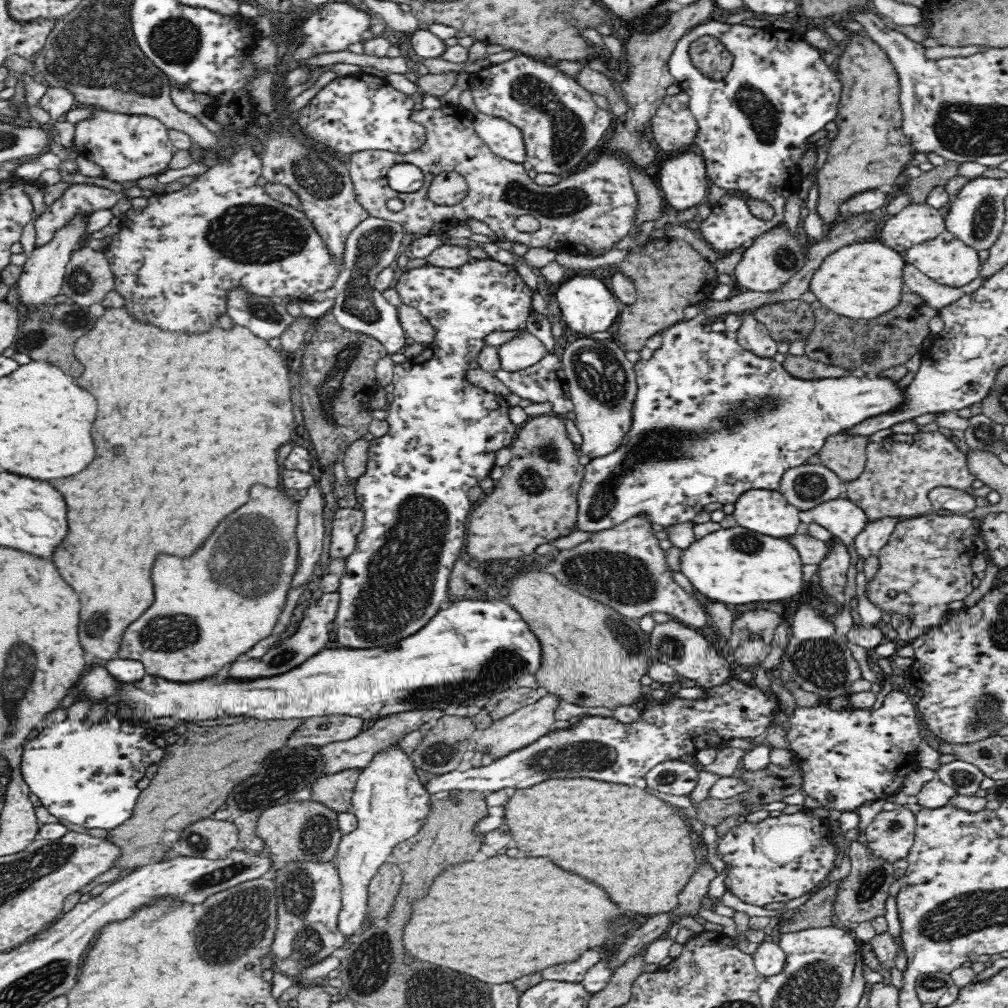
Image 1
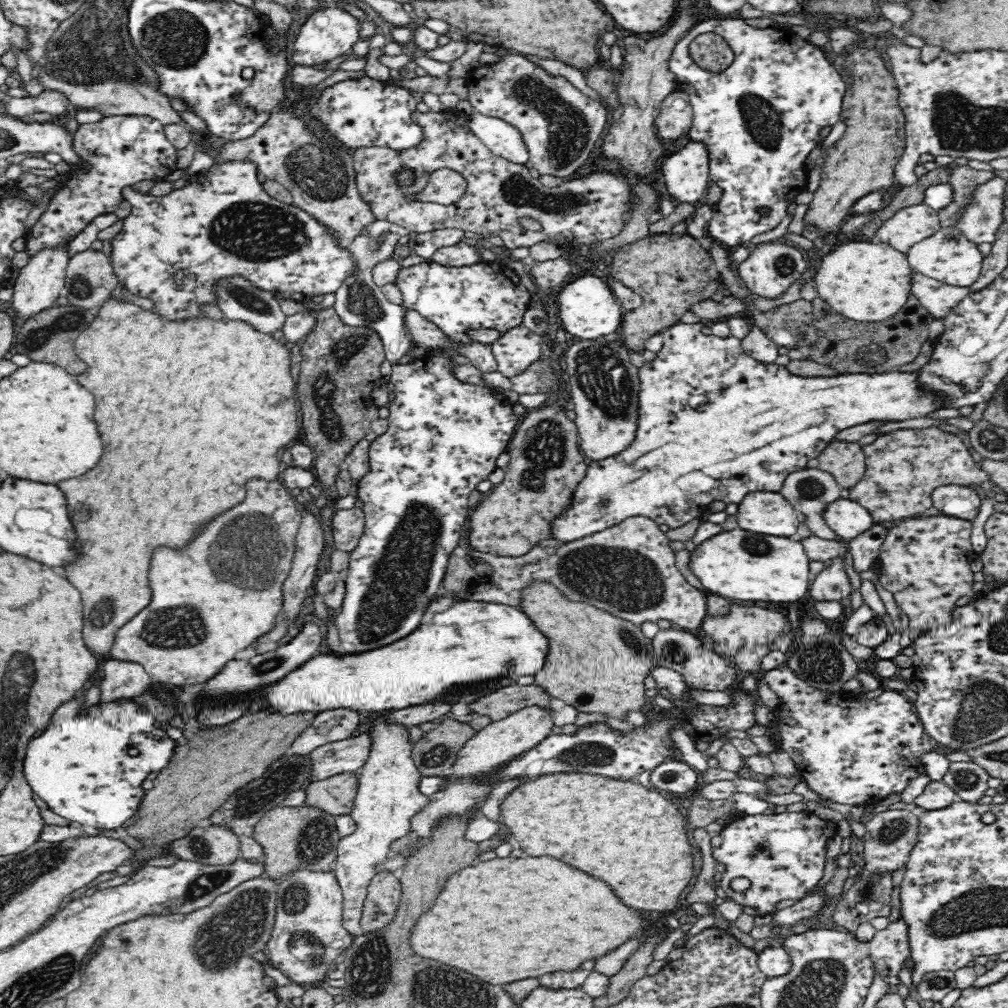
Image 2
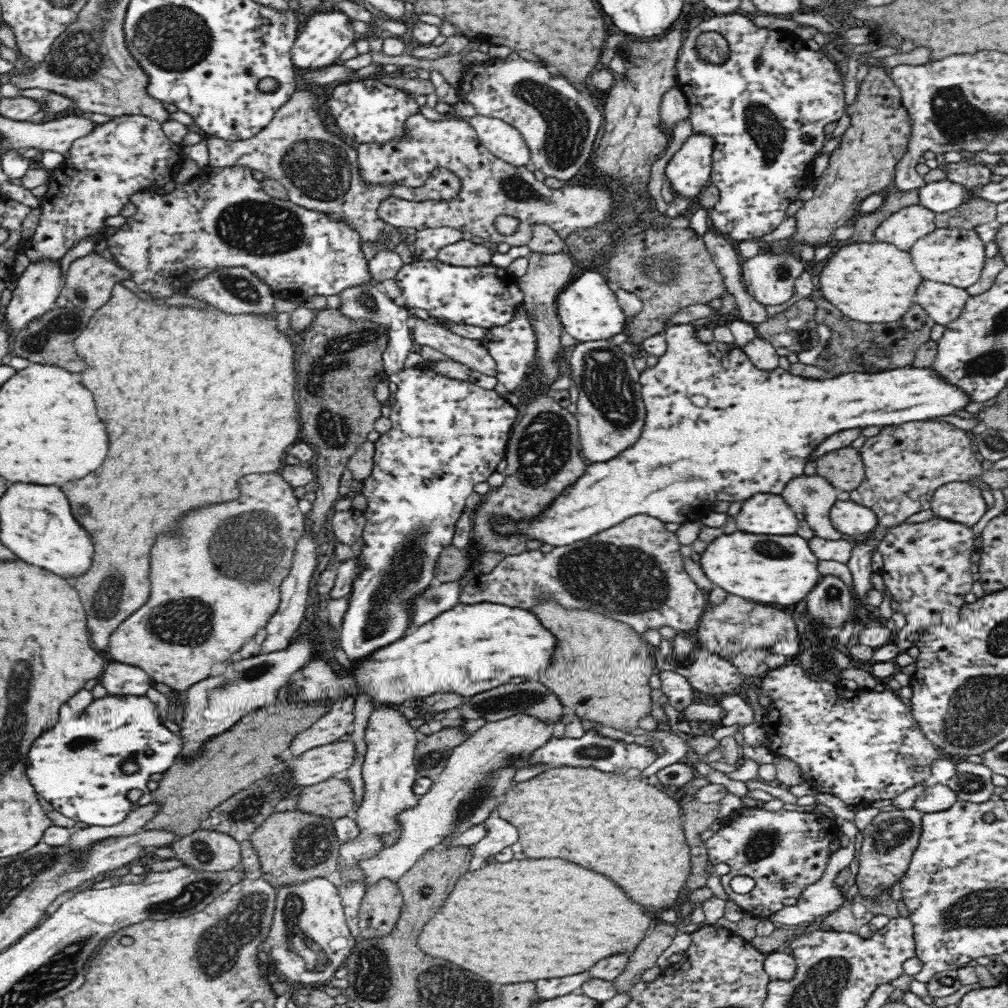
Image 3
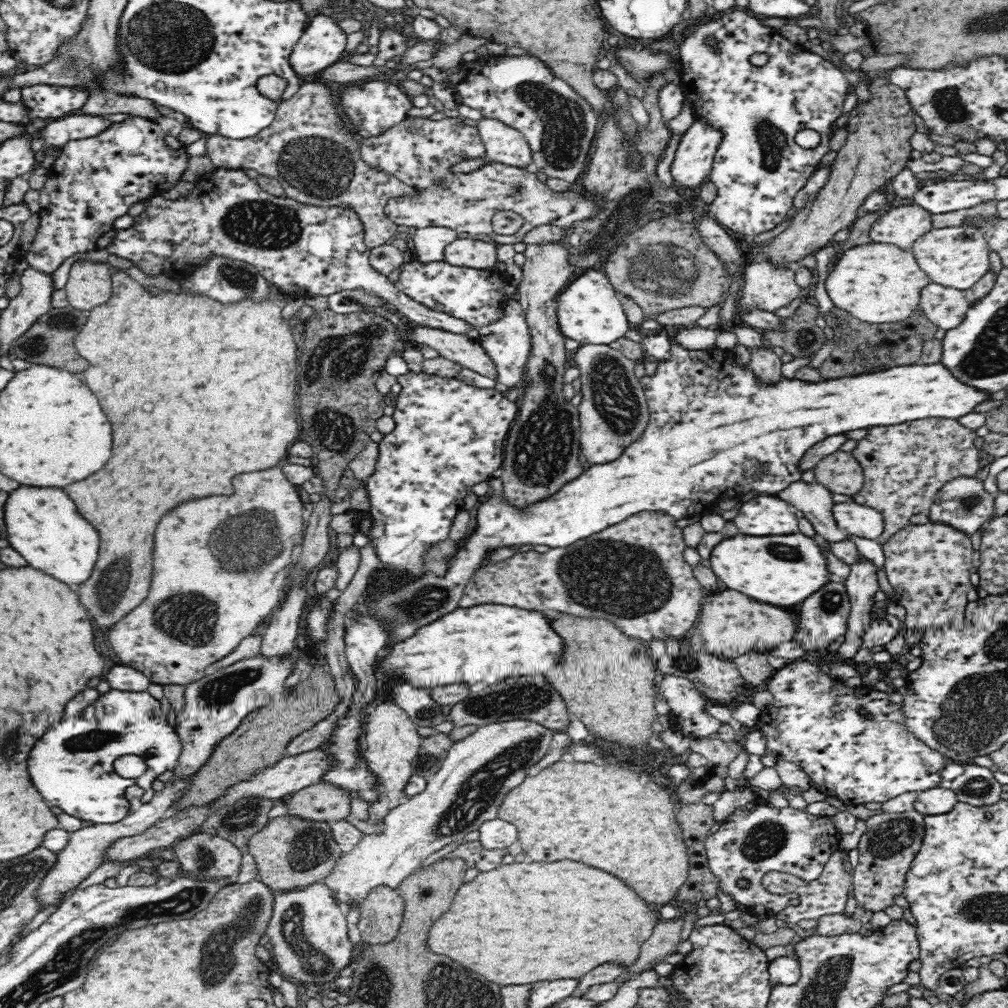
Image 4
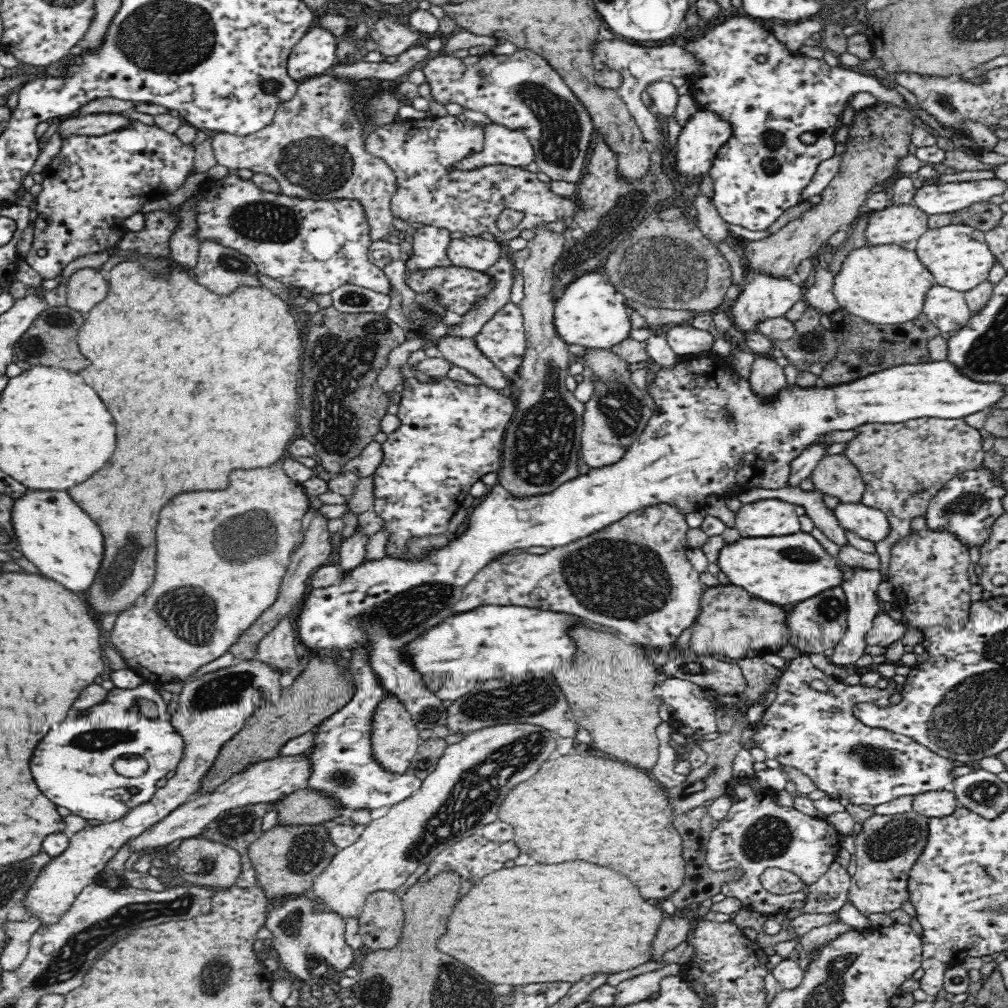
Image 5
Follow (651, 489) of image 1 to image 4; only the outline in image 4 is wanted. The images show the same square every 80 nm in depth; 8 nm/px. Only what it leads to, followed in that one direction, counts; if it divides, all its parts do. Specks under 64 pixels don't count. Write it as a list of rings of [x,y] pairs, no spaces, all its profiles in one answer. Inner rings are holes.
[[[668,328],[670,356],[659,361],[656,371],[639,378],[647,405],[649,421],[642,436],[627,446],[621,456],[602,465],[591,465],[576,480],[568,482],[556,494],[538,502],[538,506],[514,509],[504,501],[501,477],[488,479],[492,496],[478,508],[478,526],[473,536],[464,540],[456,558],[450,562],[450,570],[443,577],[426,574],[398,592],[388,592],[386,596],[374,600],[374,604],[356,604],[357,614],[377,614],[385,624],[389,624],[391,638],[389,644],[410,638],[422,626],[434,622],[443,614],[456,610],[461,602],[467,582],[493,550],[522,544],[544,544],[550,549],[565,548],[574,542],[592,537],[615,526],[633,514],[642,511],[660,511],[674,517],[675,521],[698,514],[696,508],[720,500],[740,500],[745,494],[776,495],[790,486],[791,482],[801,480],[800,467],[806,451],[818,442],[850,430],[877,426],[899,425],[903,422],[923,418],[958,419],[976,404],[989,400],[990,395],[958,381],[944,365],[906,365],[890,367],[878,374],[848,374],[840,378],[826,379],[822,382],[804,382],[799,378],[780,376],[775,382],[766,384],[757,379],[756,373],[746,365],[738,365],[731,351],[716,346],[706,350],[688,350],[675,336],[682,328]]]

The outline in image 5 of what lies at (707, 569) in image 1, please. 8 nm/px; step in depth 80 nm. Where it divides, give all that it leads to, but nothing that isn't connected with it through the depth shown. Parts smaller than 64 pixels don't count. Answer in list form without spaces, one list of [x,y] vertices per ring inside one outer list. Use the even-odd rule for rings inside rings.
[[[798,532],[787,536],[743,538],[726,544],[717,555],[719,574],[724,574],[730,585],[744,588],[752,596],[770,604],[796,604],[822,590],[840,587],[847,576],[838,570],[839,559],[826,554],[818,540]]]

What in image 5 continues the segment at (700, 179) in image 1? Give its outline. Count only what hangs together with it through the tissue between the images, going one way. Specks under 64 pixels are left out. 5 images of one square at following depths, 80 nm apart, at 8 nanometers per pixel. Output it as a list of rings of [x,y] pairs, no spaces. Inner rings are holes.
[[[708,110],[706,112],[697,111],[682,128],[671,167],[681,177],[687,179],[694,177],[700,180],[704,175],[708,174],[718,154],[718,149],[730,137],[732,137],[732,126],[721,120],[718,114],[713,114]]]

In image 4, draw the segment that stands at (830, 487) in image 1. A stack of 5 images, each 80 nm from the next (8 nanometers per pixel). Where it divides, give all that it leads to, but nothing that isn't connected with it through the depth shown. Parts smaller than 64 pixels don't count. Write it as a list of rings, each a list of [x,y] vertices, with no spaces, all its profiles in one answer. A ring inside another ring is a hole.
[[[796,480],[776,495],[796,507],[796,510],[801,510],[803,516],[812,523],[816,534],[828,543],[848,538],[847,533],[838,528],[833,517],[833,492],[821,482]]]

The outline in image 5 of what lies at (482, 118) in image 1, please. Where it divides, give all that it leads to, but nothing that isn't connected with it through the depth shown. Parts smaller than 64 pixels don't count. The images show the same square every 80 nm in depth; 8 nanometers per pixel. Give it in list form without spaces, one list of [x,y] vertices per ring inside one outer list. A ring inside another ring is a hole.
[[[494,122],[482,127],[482,129],[484,129],[484,132],[481,134],[481,149],[472,154],[472,156],[462,158],[460,162],[452,164],[448,168],[448,172],[452,172],[452,170],[470,171],[493,164],[515,167],[525,167],[528,164],[532,164],[534,160],[533,146],[524,133],[506,128],[506,126],[498,125]]]

